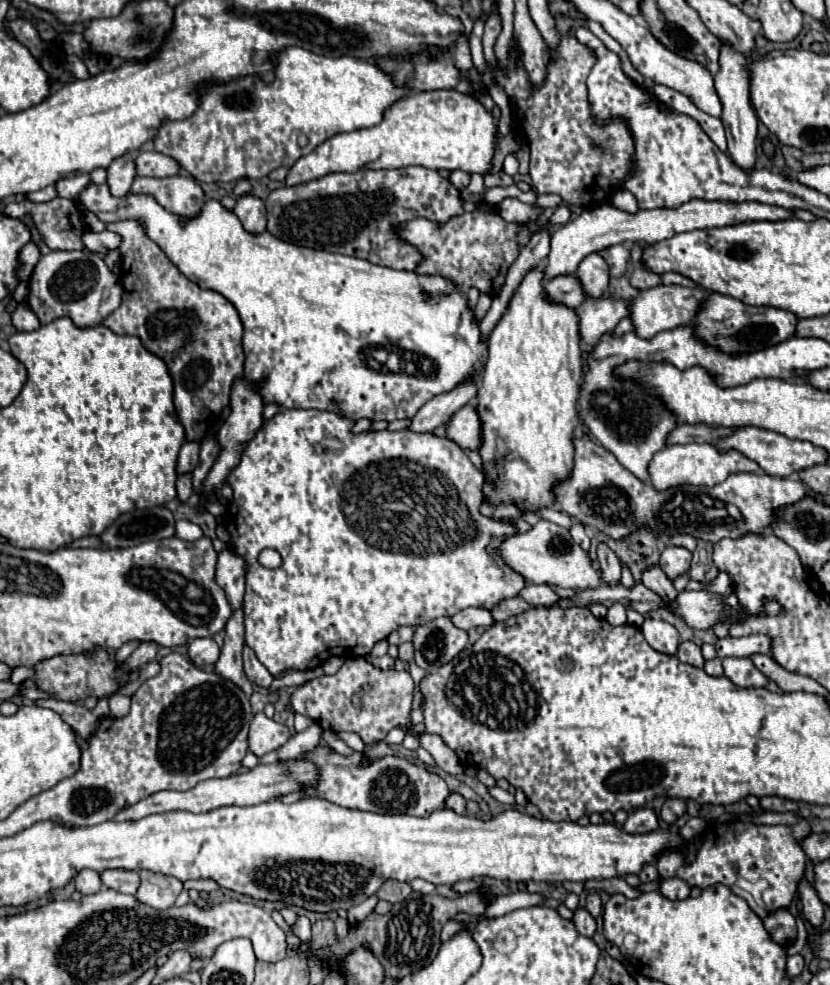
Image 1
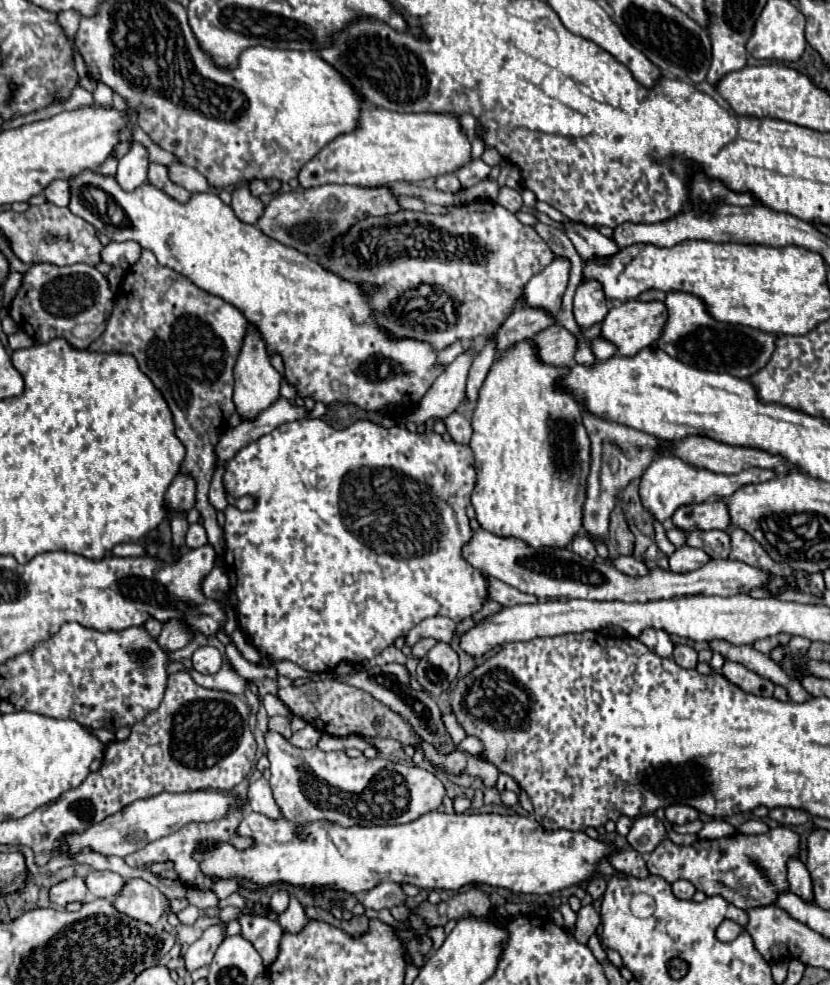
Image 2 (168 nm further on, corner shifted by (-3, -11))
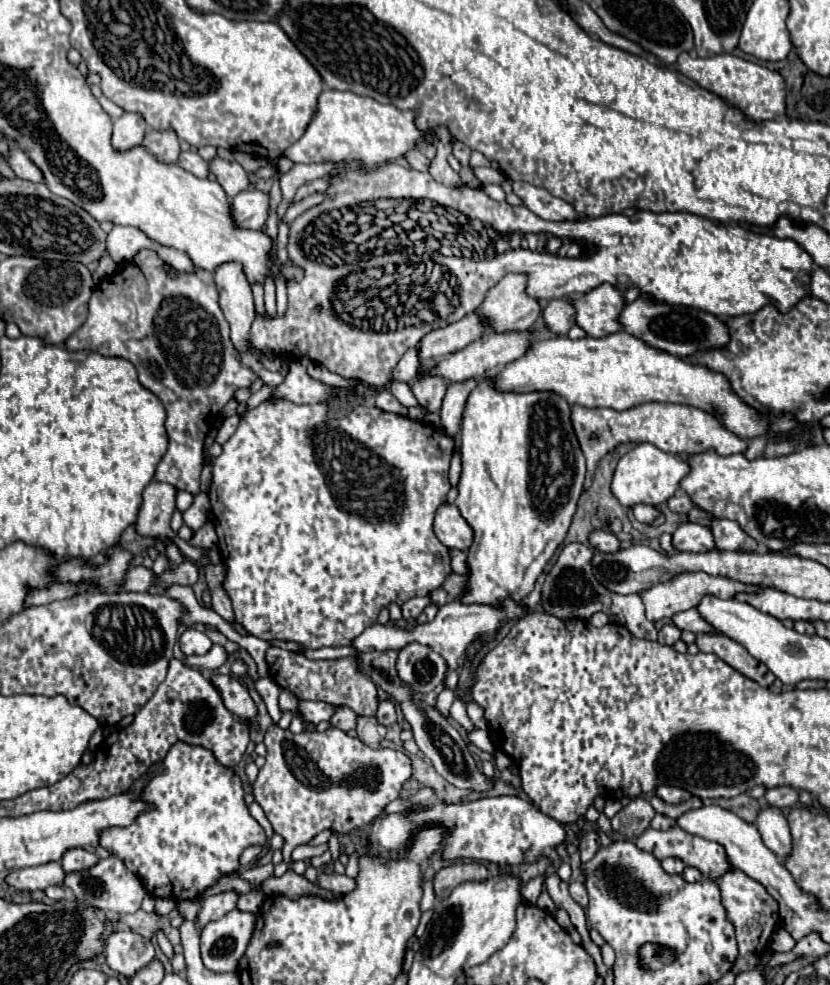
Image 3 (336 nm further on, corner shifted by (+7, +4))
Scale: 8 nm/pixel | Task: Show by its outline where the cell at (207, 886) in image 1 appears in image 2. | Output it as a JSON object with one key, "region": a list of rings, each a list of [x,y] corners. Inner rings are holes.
{"region":[[[236,879],[216,881],[216,883],[214,883],[214,887],[212,887],[212,891],[214,891],[214,895],[222,901],[222,899],[226,899],[228,895],[232,895],[234,891],[238,891],[238,881],[236,881]]]}

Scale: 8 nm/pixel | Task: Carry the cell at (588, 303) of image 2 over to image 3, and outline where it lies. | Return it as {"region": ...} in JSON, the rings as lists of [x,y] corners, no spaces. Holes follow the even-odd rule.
{"region":[[[568,298],[550,300],[550,304],[542,310],[542,318],[554,334],[566,334],[574,326],[574,308]]]}

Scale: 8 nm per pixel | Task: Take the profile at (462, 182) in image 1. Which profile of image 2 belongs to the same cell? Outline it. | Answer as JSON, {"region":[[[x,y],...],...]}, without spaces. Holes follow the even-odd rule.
{"region":[[[448,173],[448,175],[440,175],[436,177],[436,187],[440,191],[450,191],[450,193],[456,193],[462,189],[462,183],[458,181],[458,177],[454,173]]]}

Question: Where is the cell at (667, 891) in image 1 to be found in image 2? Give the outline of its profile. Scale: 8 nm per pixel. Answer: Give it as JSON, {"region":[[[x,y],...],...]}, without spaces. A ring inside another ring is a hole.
{"region":[[[684,879],[672,883],[672,891],[674,891],[674,895],[676,895],[678,899],[692,899],[694,893],[696,893],[694,885],[692,885],[690,881],[684,881]]]}

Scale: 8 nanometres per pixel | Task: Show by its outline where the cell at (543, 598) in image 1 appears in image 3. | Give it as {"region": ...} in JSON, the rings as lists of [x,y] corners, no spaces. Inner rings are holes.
{"region":[[[450,550],[450,566],[454,572],[462,572],[462,576],[466,576],[468,574],[466,554],[462,550]]]}

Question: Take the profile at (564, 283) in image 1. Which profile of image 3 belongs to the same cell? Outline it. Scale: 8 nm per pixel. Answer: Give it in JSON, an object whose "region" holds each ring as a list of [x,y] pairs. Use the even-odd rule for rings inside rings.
{"region":[[[468,314],[466,318],[448,324],[446,328],[436,328],[430,334],[426,334],[418,342],[418,360],[424,362],[448,356],[450,352],[466,348],[466,344],[478,340],[484,332],[486,324],[482,324],[476,314]]]}

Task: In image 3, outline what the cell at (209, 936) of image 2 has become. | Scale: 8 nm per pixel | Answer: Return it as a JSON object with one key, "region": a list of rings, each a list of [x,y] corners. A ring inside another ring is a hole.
{"region":[[[234,890],[220,892],[220,894],[214,894],[214,896],[206,898],[206,902],[200,906],[196,924],[202,928],[202,926],[206,926],[212,920],[222,918],[226,912],[236,908],[236,902],[238,902],[238,894]]]}

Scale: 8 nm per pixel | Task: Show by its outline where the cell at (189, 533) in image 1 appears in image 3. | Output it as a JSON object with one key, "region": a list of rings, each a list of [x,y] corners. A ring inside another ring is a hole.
{"region":[[[200,492],[200,494],[194,498],[194,504],[184,512],[184,524],[190,526],[190,528],[196,532],[196,530],[202,528],[202,524],[208,520],[208,514],[210,514],[208,494]]]}

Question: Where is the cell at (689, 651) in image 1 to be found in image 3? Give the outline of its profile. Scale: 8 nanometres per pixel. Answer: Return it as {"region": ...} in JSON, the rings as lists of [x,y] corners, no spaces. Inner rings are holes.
{"region":[[[666,624],[666,626],[660,628],[660,632],[658,632],[658,642],[660,644],[672,646],[676,640],[680,640],[680,630],[674,624]]]}

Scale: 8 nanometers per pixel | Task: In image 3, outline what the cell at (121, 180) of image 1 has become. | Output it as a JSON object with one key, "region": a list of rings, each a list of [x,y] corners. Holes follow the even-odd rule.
{"region":[[[124,112],[118,120],[114,120],[114,134],[112,144],[118,150],[128,150],[138,144],[142,144],[142,138],[146,134],[146,122],[138,112]]]}

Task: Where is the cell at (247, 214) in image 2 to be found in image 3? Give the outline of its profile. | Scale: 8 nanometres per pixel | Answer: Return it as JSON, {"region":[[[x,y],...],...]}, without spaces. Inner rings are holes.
{"region":[[[214,156],[210,160],[210,172],[216,176],[216,180],[230,198],[248,188],[246,170],[234,160],[222,160],[220,156]]]}

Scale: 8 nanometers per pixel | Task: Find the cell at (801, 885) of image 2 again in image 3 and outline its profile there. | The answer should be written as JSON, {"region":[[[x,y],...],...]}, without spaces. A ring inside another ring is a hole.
{"region":[[[764,806],[758,812],[756,818],[756,828],[762,836],[762,842],[778,856],[778,858],[786,858],[792,850],[792,838],[790,838],[790,828],[788,822],[784,818],[784,814],[774,808],[774,806]]]}

